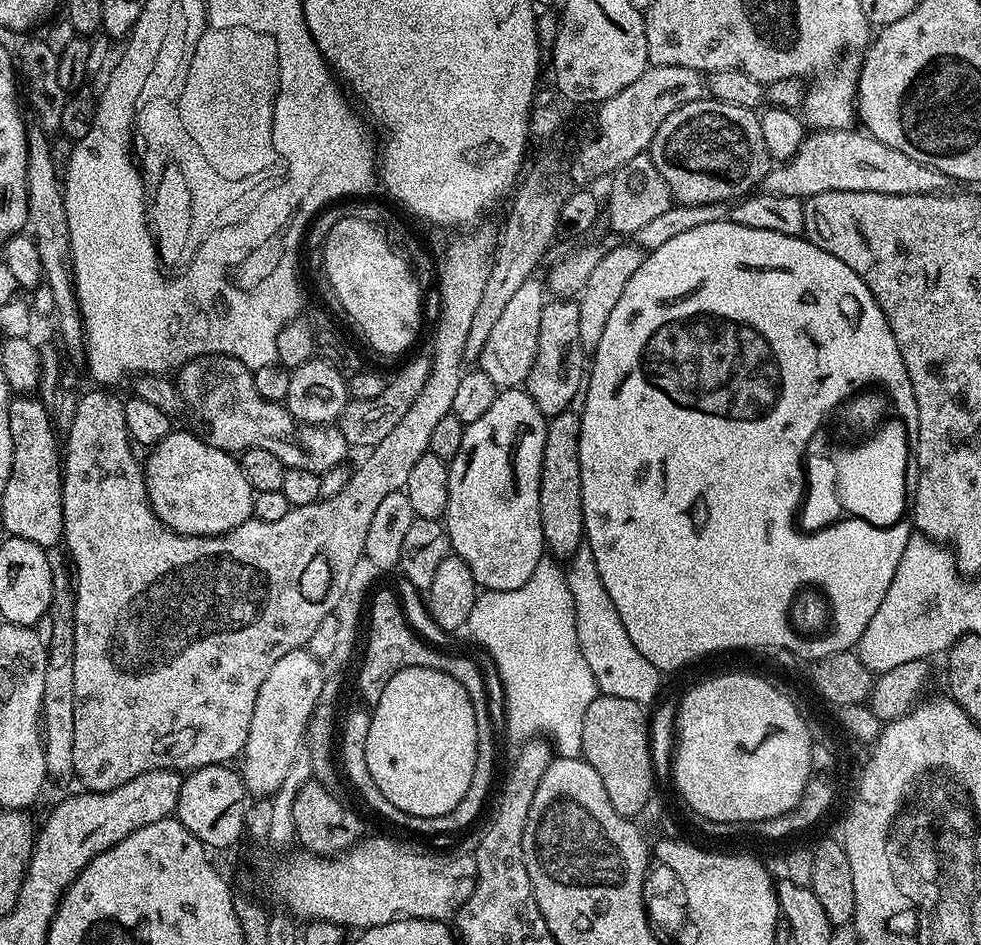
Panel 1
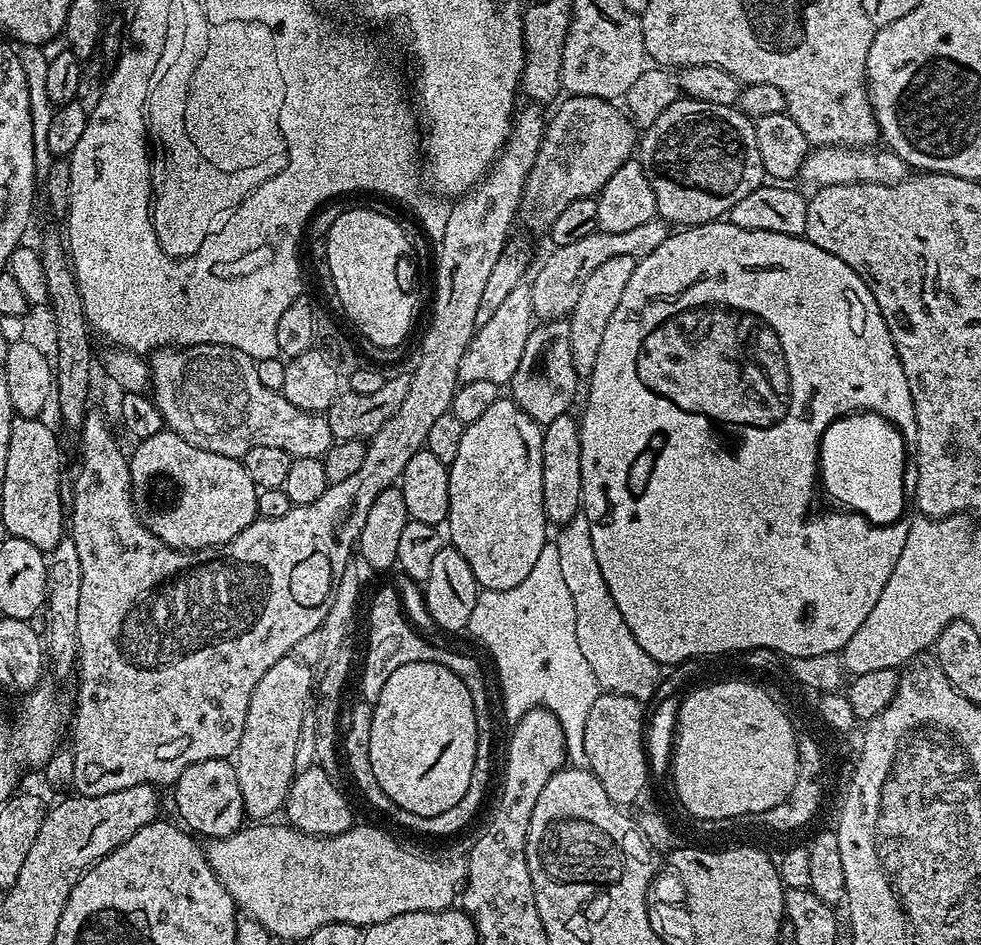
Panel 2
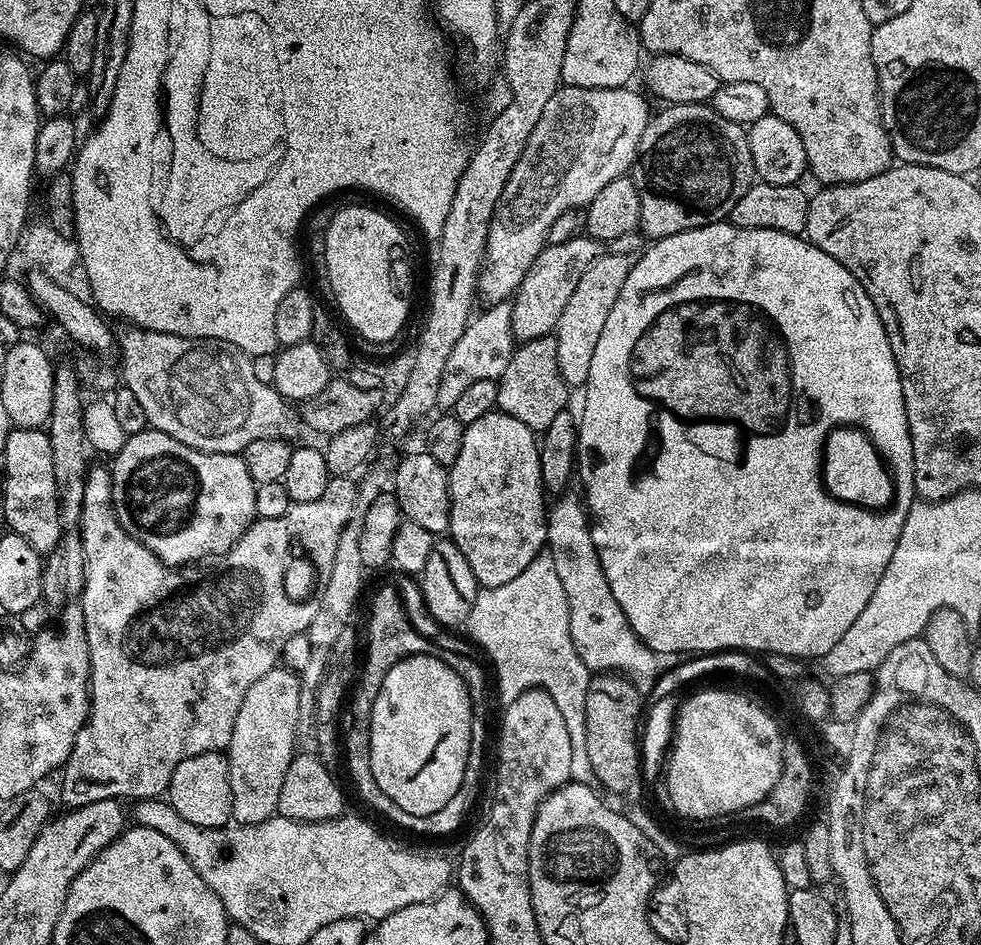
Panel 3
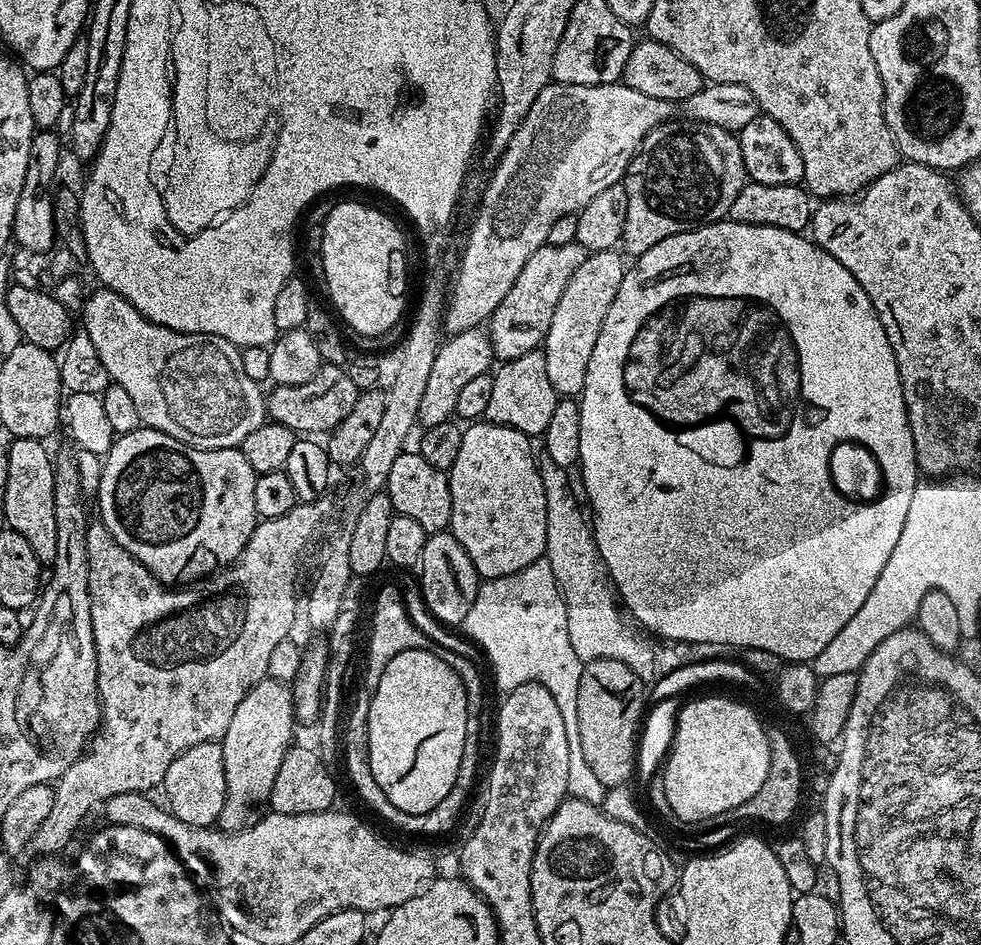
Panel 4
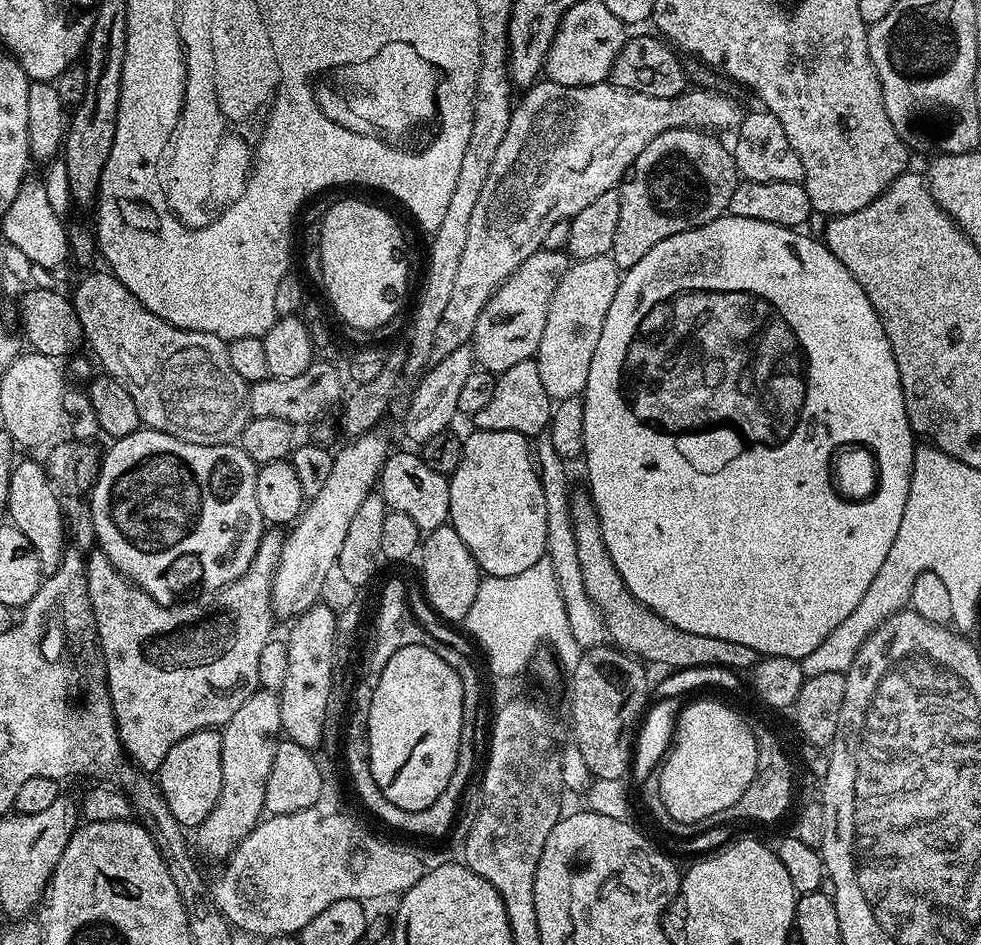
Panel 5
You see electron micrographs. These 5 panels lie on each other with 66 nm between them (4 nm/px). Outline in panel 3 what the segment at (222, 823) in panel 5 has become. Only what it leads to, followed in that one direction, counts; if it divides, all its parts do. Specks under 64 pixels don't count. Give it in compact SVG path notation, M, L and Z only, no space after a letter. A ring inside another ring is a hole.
M271 668L242 698L242 710L234 718L234 734L226 749L230 770L232 820L237 825L257 824L277 815L278 793L292 757L297 755L296 730L301 727L299 714L301 677L289 668Z

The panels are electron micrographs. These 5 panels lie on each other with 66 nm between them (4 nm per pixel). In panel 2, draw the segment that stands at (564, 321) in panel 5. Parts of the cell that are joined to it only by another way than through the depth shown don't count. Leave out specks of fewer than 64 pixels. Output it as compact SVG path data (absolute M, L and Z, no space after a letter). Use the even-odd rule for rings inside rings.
M635 256L610 258L610 262L602 262L602 266L598 266L594 274L590 274L590 278L586 278L586 286L582 286L582 294L578 294L578 302L571 316L567 317L570 326L570 350L577 377L591 377L594 362L598 362L598 349L601 348L602 338L606 335L606 326L634 275L637 263Z

